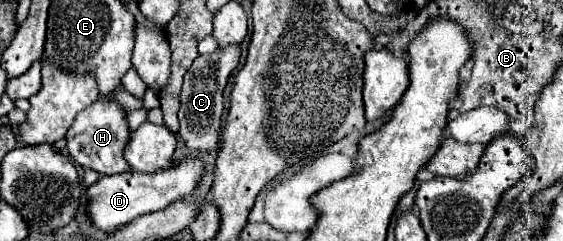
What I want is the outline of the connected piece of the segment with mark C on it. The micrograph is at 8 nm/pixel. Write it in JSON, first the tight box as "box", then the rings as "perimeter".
{"box":[179,45,241,155],"perimeter":[[[227,45],[209,55],[199,55],[189,71],[185,73],[185,83],[181,91],[179,109],[179,135],[195,155],[209,155],[215,151],[221,137],[221,113],[223,113],[223,89],[231,71],[239,65],[241,49],[239,45]]]}

